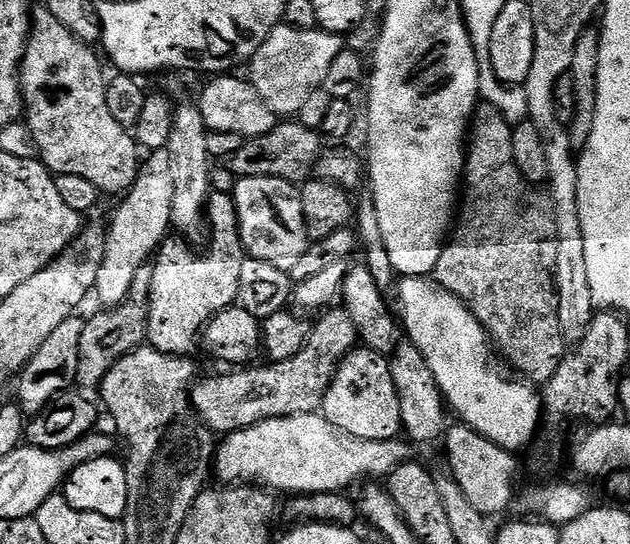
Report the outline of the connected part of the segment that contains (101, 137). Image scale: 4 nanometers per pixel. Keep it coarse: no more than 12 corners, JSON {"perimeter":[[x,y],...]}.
{"perimeter":[[39,19],[21,62],[37,152],[54,175],[85,153],[102,193],[136,181],[90,44]]}

